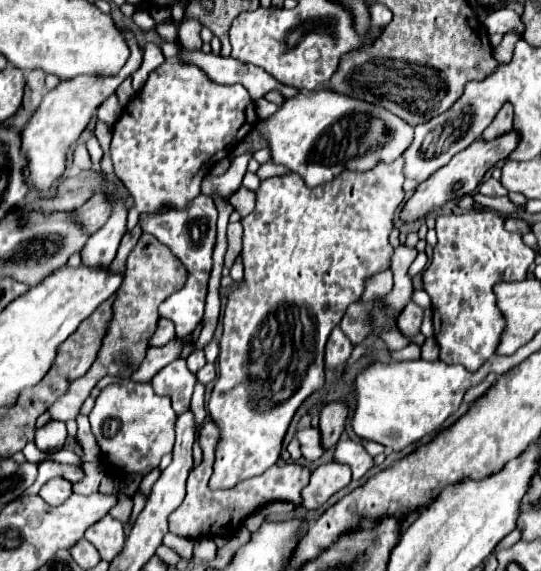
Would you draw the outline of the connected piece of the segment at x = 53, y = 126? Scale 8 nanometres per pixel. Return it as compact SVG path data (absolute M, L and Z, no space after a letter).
M125 29L121 33L129 46L131 54L129 61L123 65L123 69L117 75L107 75L107 77L79 75L79 77L73 77L73 79L65 79L53 91L49 91L43 97L41 107L29 119L29 123L23 131L23 153L29 159L29 171L31 171L31 175L27 179L29 187L37 187L37 189L47 191L49 187L53 187L57 183L57 179L65 171L67 149L79 139L81 131L85 129L85 125L91 119L91 113L97 111L97 107L111 93L115 93L115 89L123 83L125 77L129 77L131 73L135 73L139 69L141 49L131 30Z

